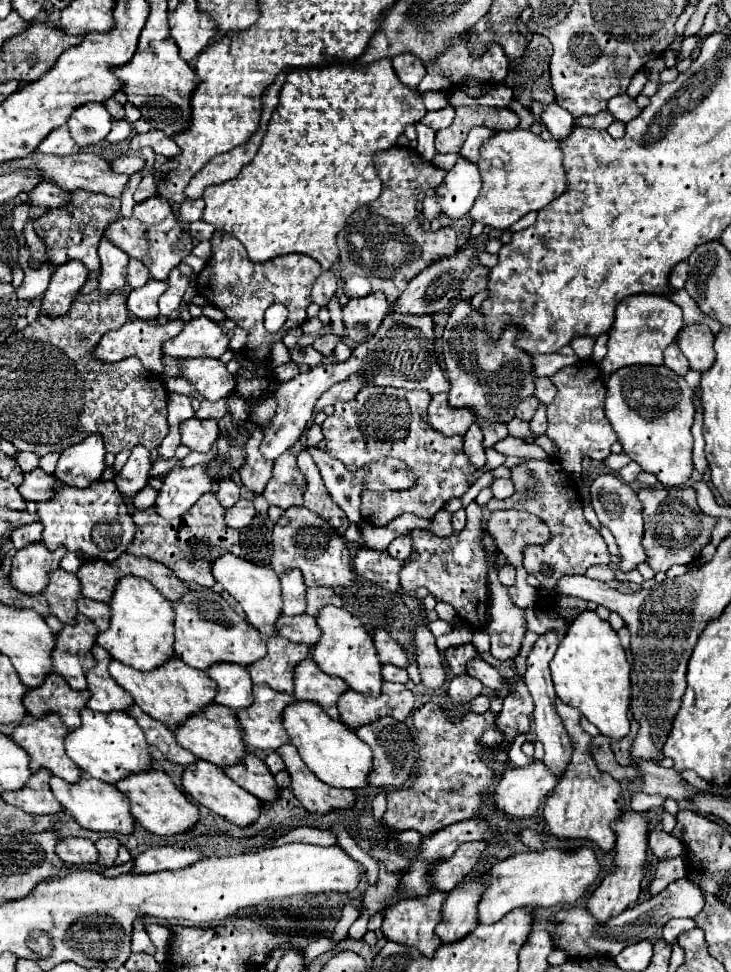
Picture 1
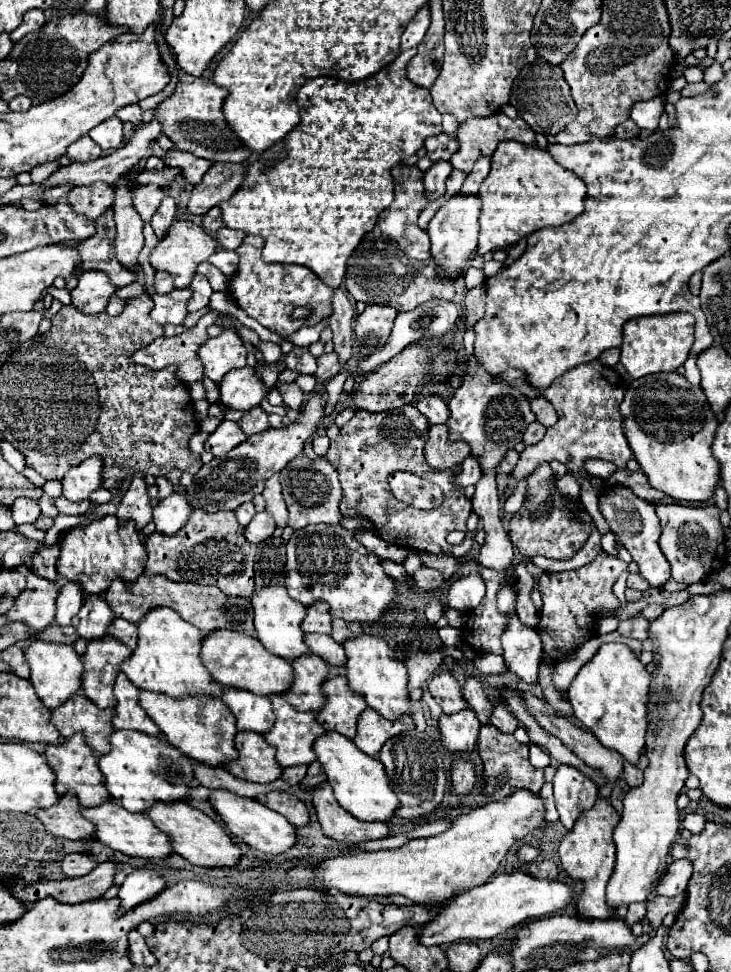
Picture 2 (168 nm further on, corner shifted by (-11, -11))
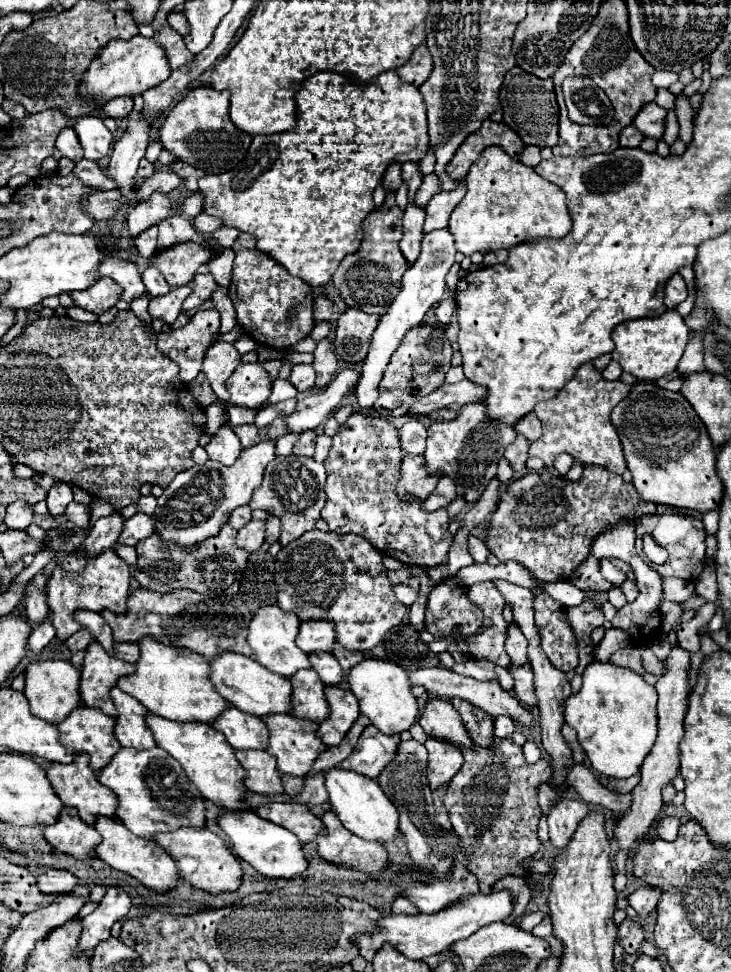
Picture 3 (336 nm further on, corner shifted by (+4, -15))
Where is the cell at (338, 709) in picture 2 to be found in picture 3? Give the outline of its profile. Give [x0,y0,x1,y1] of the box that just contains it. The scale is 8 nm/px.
[316,685,360,745]

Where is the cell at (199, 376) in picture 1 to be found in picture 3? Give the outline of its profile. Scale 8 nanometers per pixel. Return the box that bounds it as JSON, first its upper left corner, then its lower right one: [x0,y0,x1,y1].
[226,363,272,409]

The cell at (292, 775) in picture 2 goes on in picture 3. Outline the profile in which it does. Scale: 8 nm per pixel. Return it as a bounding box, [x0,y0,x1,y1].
[282,775,304,795]

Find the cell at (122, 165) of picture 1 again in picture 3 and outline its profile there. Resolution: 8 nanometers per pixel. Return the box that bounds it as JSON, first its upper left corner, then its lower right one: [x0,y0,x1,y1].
[136,171,182,199]

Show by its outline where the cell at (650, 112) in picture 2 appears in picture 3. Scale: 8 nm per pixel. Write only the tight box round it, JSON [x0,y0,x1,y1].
[632,103,666,139]

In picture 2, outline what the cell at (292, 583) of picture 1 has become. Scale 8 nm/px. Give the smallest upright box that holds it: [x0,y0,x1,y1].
[301,603,331,635]

